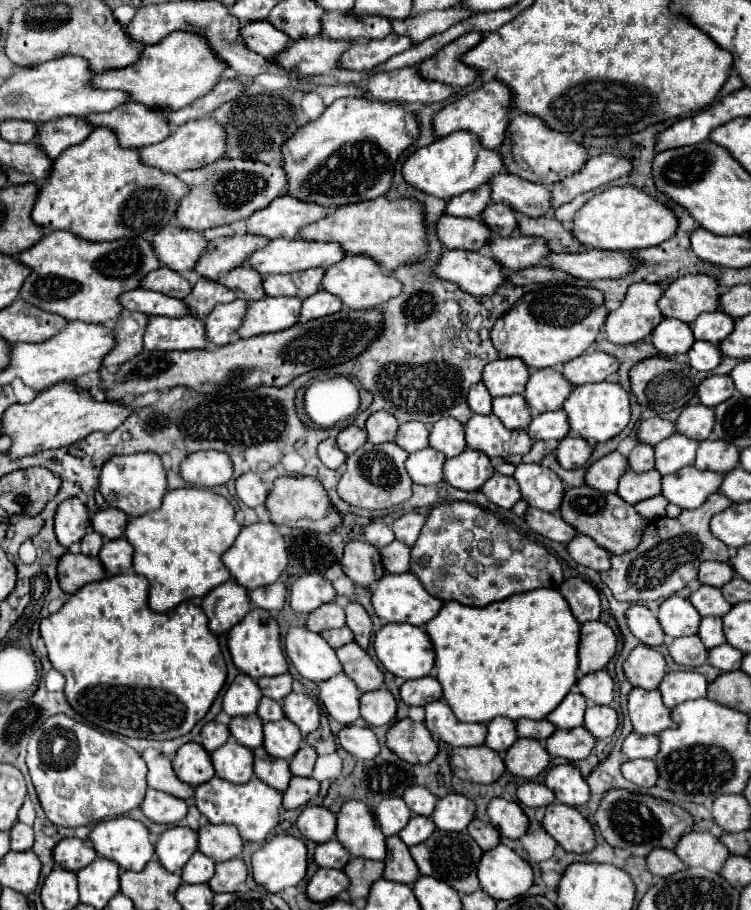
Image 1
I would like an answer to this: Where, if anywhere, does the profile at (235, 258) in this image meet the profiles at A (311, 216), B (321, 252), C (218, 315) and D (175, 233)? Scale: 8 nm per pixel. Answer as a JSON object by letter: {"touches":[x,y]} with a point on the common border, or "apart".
{"A":{"touches":[258,234]},"B":{"touches":[255,250]},"C":"apart","D":{"touches":[201,257]}}

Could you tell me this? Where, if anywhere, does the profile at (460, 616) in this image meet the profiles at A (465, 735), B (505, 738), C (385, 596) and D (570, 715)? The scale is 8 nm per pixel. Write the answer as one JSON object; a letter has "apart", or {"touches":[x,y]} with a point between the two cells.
{"A":{"touches":[459,719]},"B":{"touches":[502,716]},"C":{"touches":[435,616]},"D":{"touches":[557,704]}}

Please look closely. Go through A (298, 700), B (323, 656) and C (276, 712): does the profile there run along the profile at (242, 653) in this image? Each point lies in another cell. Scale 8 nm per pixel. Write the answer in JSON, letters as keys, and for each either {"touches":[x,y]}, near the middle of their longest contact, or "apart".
{"A":"apart","B":{"touches":[284,650]},"C":"apart"}

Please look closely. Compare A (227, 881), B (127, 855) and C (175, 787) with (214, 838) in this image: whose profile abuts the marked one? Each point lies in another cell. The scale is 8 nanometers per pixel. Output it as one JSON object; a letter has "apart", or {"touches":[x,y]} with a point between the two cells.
{"A":{"touches":[226,860]},"B":"apart","C":"apart"}

